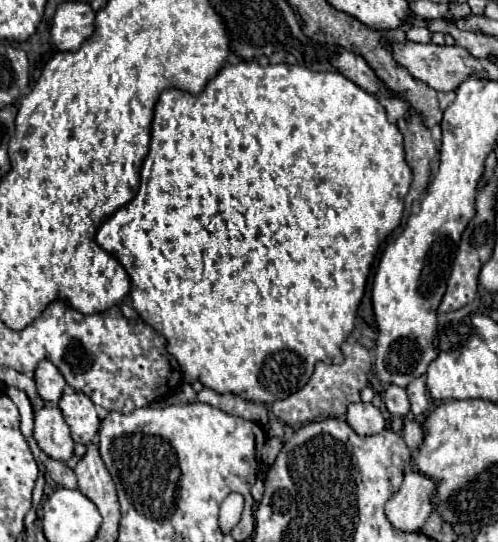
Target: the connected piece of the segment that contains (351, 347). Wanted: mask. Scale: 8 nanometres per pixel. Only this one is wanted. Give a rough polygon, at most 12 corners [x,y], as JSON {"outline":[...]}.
{"outline":[[342,343],[344,361],[310,381],[272,413],[286,425],[342,417],[368,385],[372,357]]}

